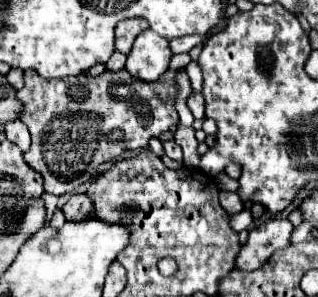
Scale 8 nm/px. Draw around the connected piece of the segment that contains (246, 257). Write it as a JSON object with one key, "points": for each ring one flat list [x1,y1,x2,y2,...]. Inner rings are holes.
{"points":[[271,218,259,224,249,232,247,244,241,246,235,258,235,268,243,272,261,268,275,250,281,250,291,242,291,232,293,224,283,218]]}

